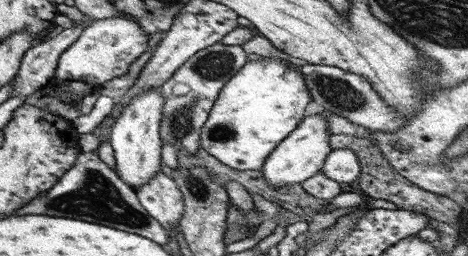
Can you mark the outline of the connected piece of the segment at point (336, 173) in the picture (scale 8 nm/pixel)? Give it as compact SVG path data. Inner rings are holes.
M334 149L328 152L320 171L337 184L350 184L357 180L360 163L350 149Z

